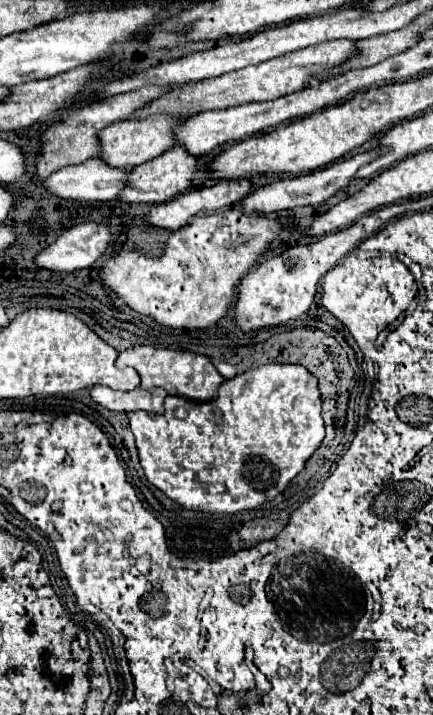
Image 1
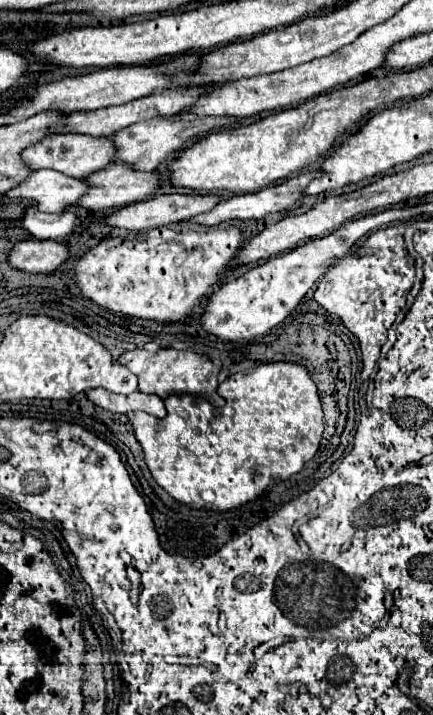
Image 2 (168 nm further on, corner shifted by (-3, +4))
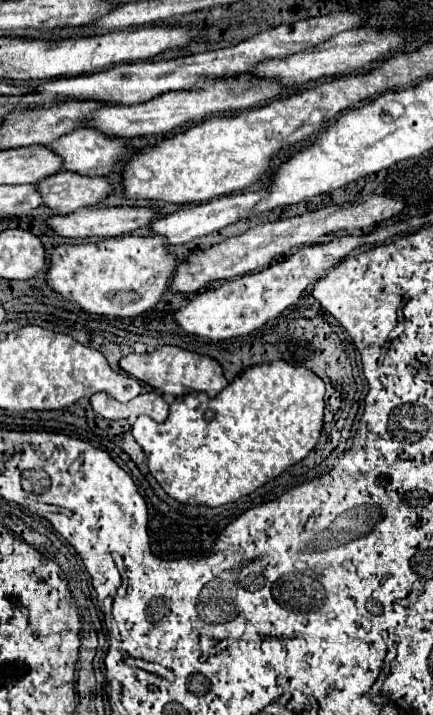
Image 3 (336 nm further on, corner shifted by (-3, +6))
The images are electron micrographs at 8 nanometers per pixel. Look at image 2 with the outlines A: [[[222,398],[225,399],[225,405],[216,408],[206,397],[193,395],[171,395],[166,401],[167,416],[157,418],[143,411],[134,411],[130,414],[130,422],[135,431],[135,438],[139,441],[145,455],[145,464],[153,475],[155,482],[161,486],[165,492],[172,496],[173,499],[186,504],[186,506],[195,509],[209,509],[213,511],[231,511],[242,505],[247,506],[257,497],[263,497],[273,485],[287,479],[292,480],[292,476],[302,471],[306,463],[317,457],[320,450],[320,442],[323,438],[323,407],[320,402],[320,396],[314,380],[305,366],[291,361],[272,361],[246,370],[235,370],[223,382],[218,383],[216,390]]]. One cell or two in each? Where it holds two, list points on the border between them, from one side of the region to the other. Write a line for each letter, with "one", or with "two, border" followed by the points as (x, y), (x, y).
A: one

